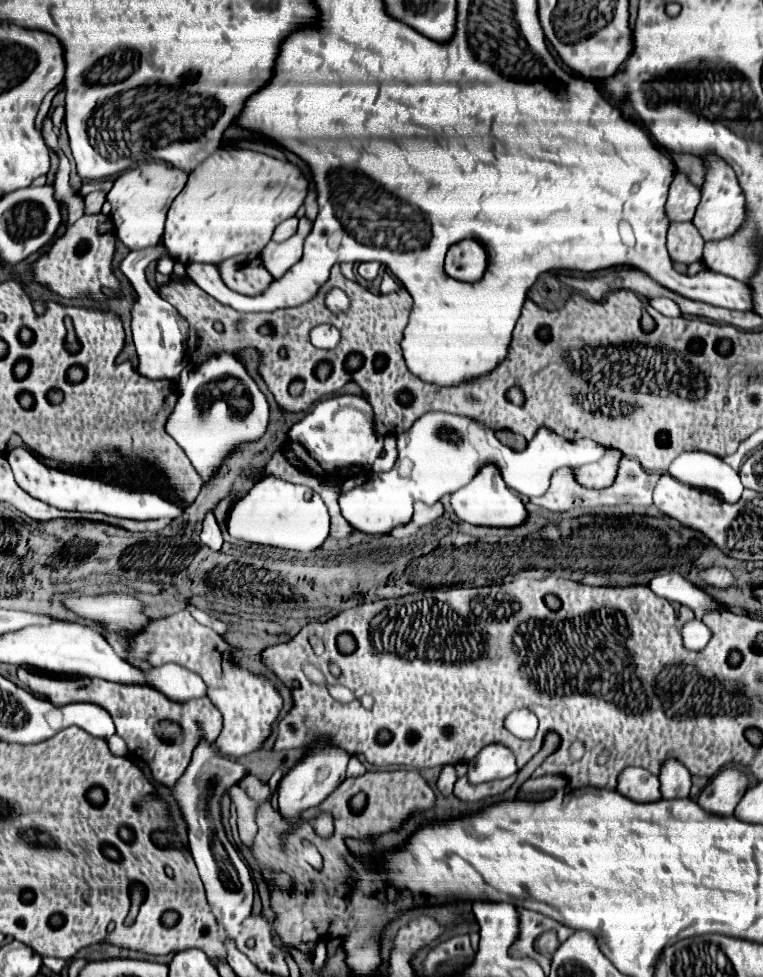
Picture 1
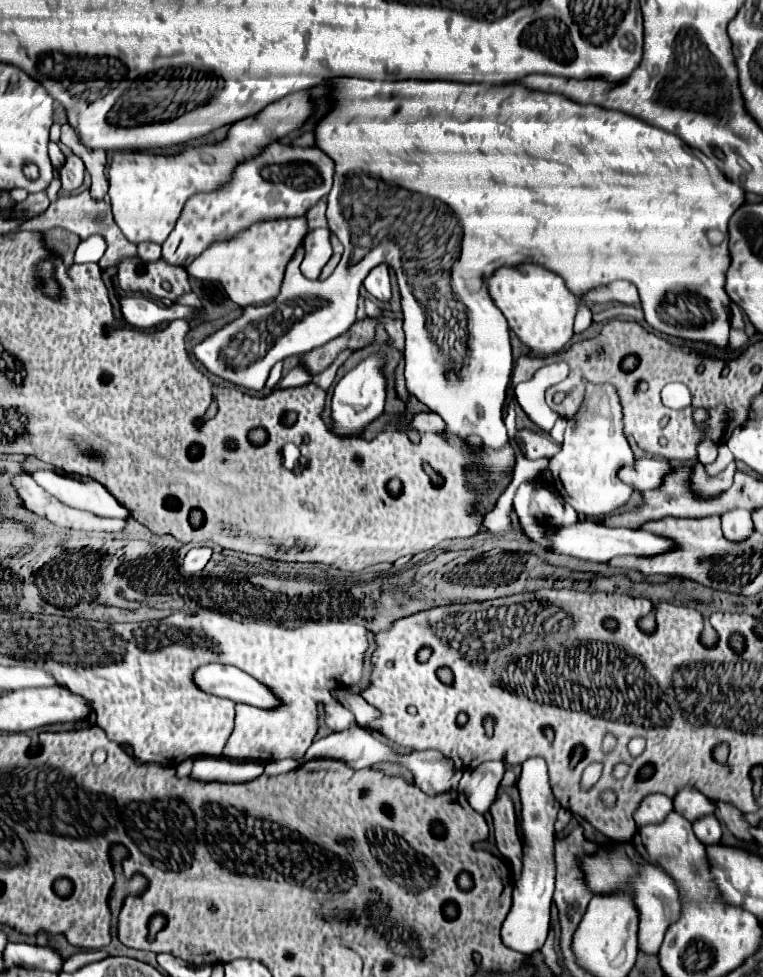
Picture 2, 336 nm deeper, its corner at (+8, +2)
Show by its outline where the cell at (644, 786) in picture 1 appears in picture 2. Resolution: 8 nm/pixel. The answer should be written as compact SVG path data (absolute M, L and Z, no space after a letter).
M648 794L634 812L636 826L646 826L652 822L662 822L666 814L672 812L672 800L664 794Z

